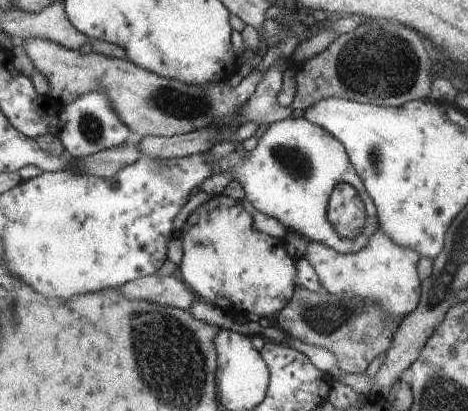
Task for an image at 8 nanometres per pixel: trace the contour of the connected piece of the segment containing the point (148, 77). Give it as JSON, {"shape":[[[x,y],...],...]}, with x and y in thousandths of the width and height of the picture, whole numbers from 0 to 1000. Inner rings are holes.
{"shape":[[[66,92],[56,97],[43,97],[41,102],[49,109],[49,119],[53,119],[53,129],[58,129],[58,139],[66,144],[66,153],[71,153],[73,165],[83,173],[83,178],[92,180],[92,187],[100,192],[100,202],[105,202],[105,221],[98,226],[98,234],[113,236],[113,241],[122,241],[122,246],[130,246],[137,258],[145,258],[150,251],[156,251],[167,236],[179,234],[182,229],[190,229],[192,224],[220,224],[226,226],[231,236],[233,251],[241,263],[241,270],[252,280],[252,287],[278,314],[280,324],[297,328],[297,333],[310,331],[376,331],[387,326],[397,326],[404,321],[417,321],[423,314],[442,309],[451,304],[455,294],[466,290],[468,285],[485,285],[485,280],[506,263],[521,263],[521,251],[532,241],[534,231],[541,231],[549,204],[562,192],[562,185],[573,175],[575,165],[553,165],[551,170],[536,170],[536,175],[524,185],[511,207],[504,214],[494,214],[487,200],[474,200],[472,204],[451,204],[449,209],[440,209],[438,214],[419,214],[417,209],[402,209],[393,202],[380,200],[378,195],[368,195],[361,190],[340,187],[335,180],[323,178],[318,170],[308,170],[297,161],[291,161],[286,153],[280,153],[271,144],[254,144],[244,139],[229,139],[226,134],[192,127],[192,129],[173,129],[171,122],[158,122],[147,117],[137,117],[132,109],[118,105],[109,97],[94,97],[88,92]]]}

